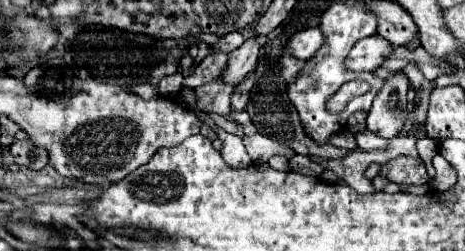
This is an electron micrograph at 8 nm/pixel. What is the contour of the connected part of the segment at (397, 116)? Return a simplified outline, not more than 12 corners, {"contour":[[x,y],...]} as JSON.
{"contour":[[387,77],[373,99],[367,129],[395,137],[409,113],[409,79]]}

